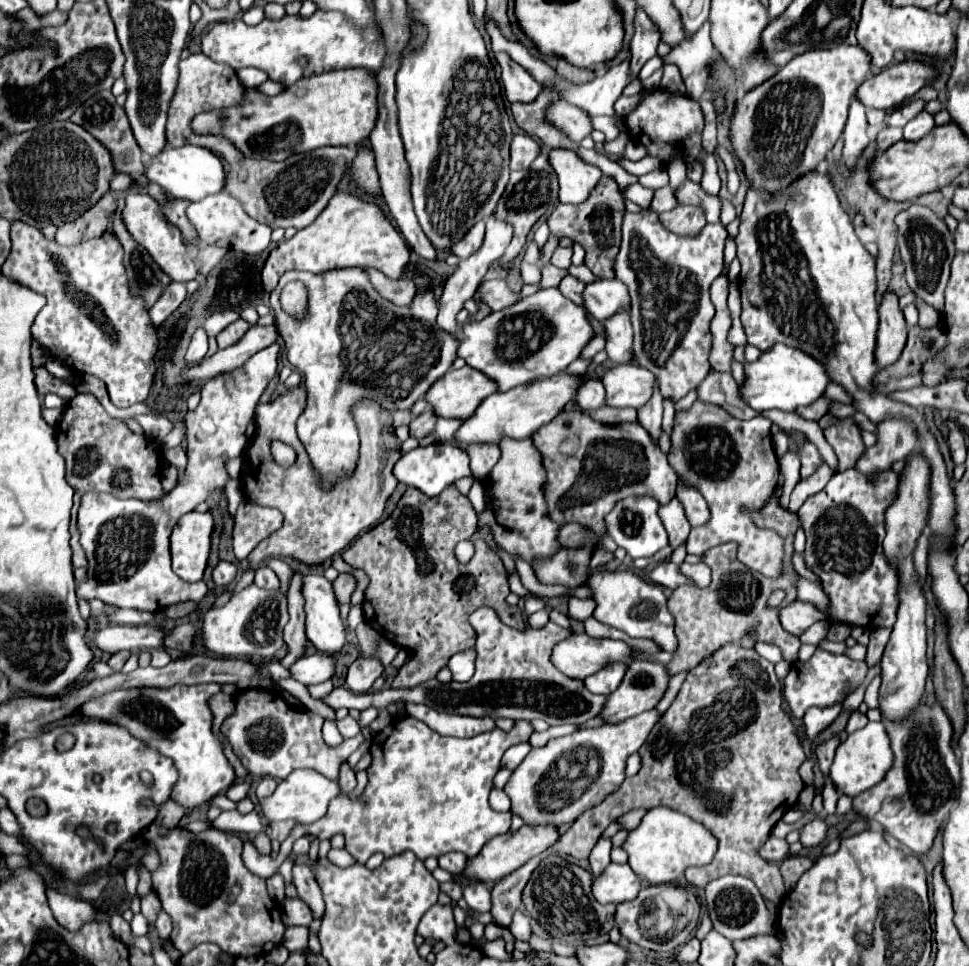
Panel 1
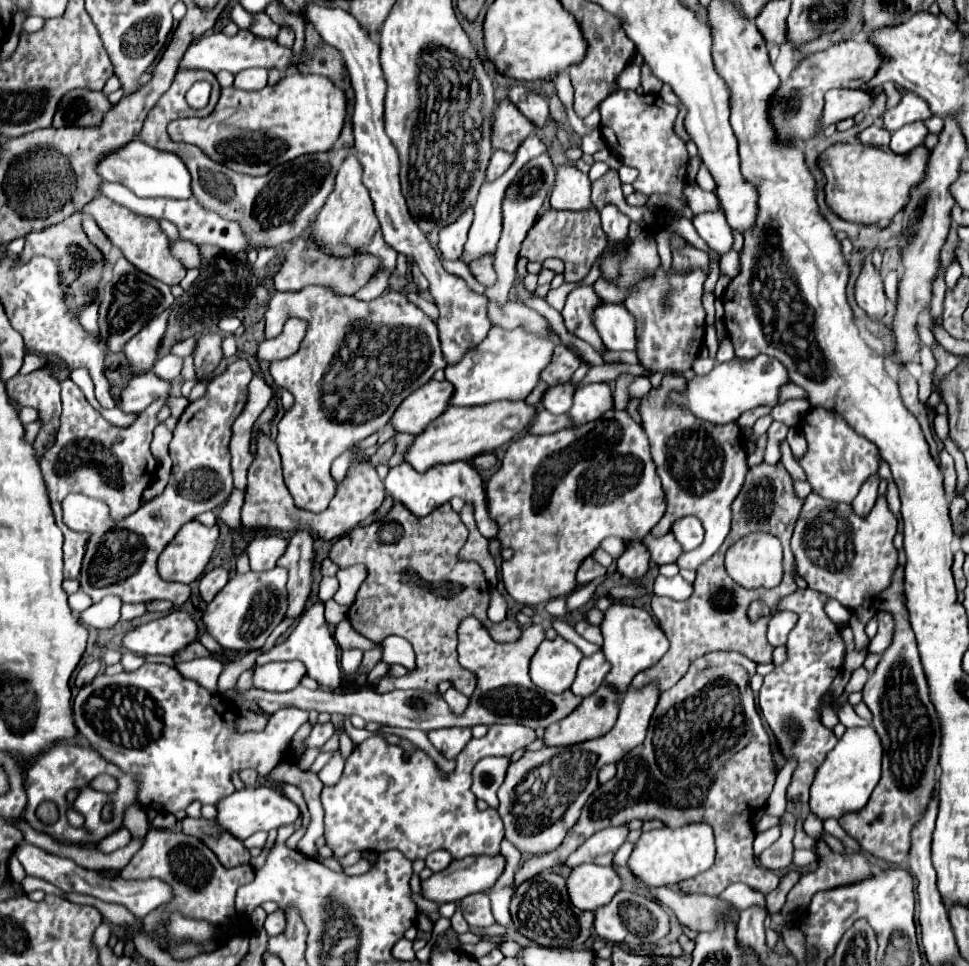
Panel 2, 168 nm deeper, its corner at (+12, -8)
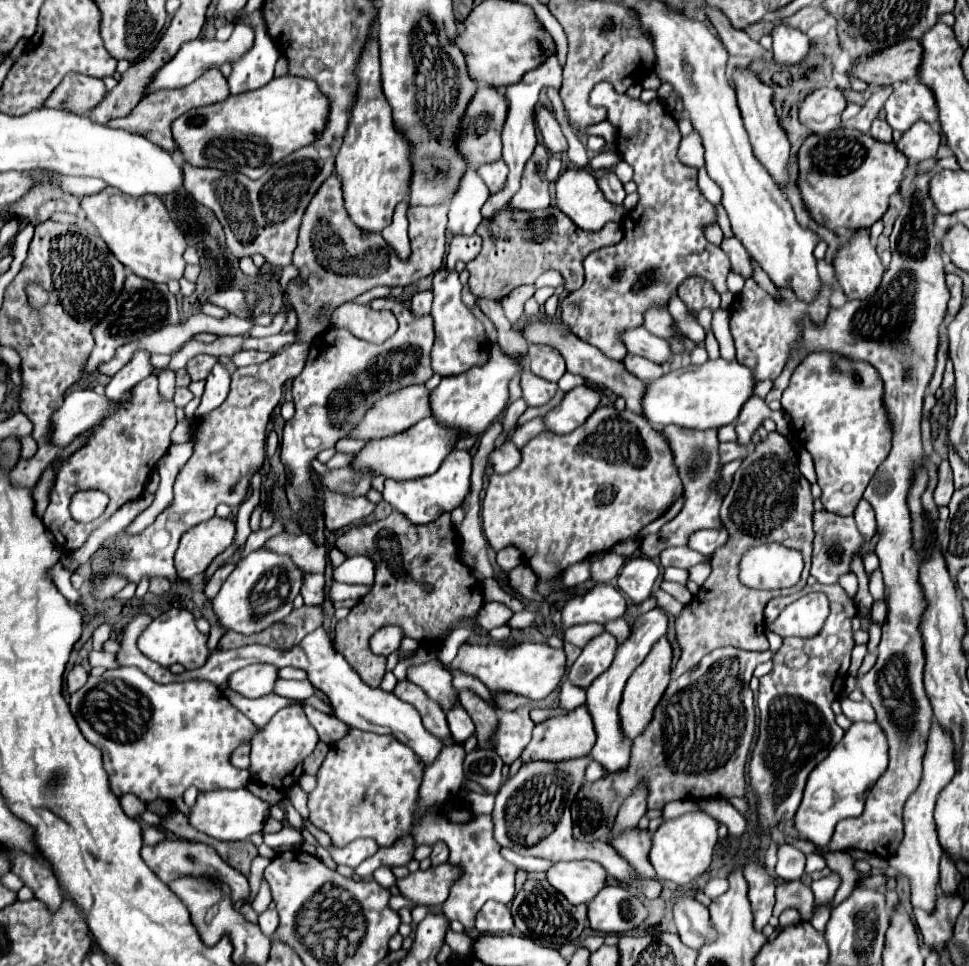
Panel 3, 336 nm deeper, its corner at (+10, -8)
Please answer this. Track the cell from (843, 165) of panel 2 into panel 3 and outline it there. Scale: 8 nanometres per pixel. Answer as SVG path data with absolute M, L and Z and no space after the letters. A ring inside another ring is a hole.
M838 128L830 134L812 134L798 150L798 180L802 202L810 216L828 230L870 228L888 210L890 196L900 188L908 158L894 146L882 144L872 136Z

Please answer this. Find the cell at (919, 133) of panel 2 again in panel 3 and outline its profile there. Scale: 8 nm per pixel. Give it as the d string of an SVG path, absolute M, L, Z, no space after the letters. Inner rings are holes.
M918 122L910 130L906 130L896 144L896 148L910 162L934 158L938 152L938 146L940 146L940 134L930 124L924 124L924 122Z

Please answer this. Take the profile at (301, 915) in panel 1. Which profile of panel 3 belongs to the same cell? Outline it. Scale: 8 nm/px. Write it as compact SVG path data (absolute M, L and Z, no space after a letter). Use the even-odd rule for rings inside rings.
M266 910L266 912L262 912L258 924L260 924L260 928L262 928L264 934L272 936L272 934L276 932L276 928L278 928L278 912L276 912L276 910Z

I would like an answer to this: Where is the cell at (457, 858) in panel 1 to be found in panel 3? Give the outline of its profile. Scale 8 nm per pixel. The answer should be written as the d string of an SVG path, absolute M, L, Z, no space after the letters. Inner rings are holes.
M436 842L432 846L432 854L430 854L430 860L432 860L432 866L440 866L448 860L448 846L444 842Z

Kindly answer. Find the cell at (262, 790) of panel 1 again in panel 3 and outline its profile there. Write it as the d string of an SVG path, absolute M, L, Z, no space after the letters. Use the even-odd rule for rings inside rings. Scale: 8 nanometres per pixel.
M244 742L242 746L238 746L238 748L232 752L230 762L232 762L236 768L248 768L248 762L250 762L248 754L250 754L250 744Z

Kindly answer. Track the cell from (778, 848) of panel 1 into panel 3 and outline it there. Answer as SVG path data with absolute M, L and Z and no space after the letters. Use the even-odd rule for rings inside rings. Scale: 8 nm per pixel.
M782 844L778 848L778 864L776 864L776 876L784 882L800 880L804 874L804 864L806 864L806 854L800 852L798 848L790 844Z

